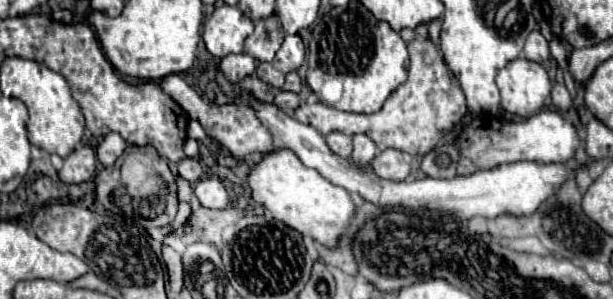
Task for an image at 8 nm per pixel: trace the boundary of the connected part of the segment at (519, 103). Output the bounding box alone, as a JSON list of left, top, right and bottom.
[497,58,551,116]

